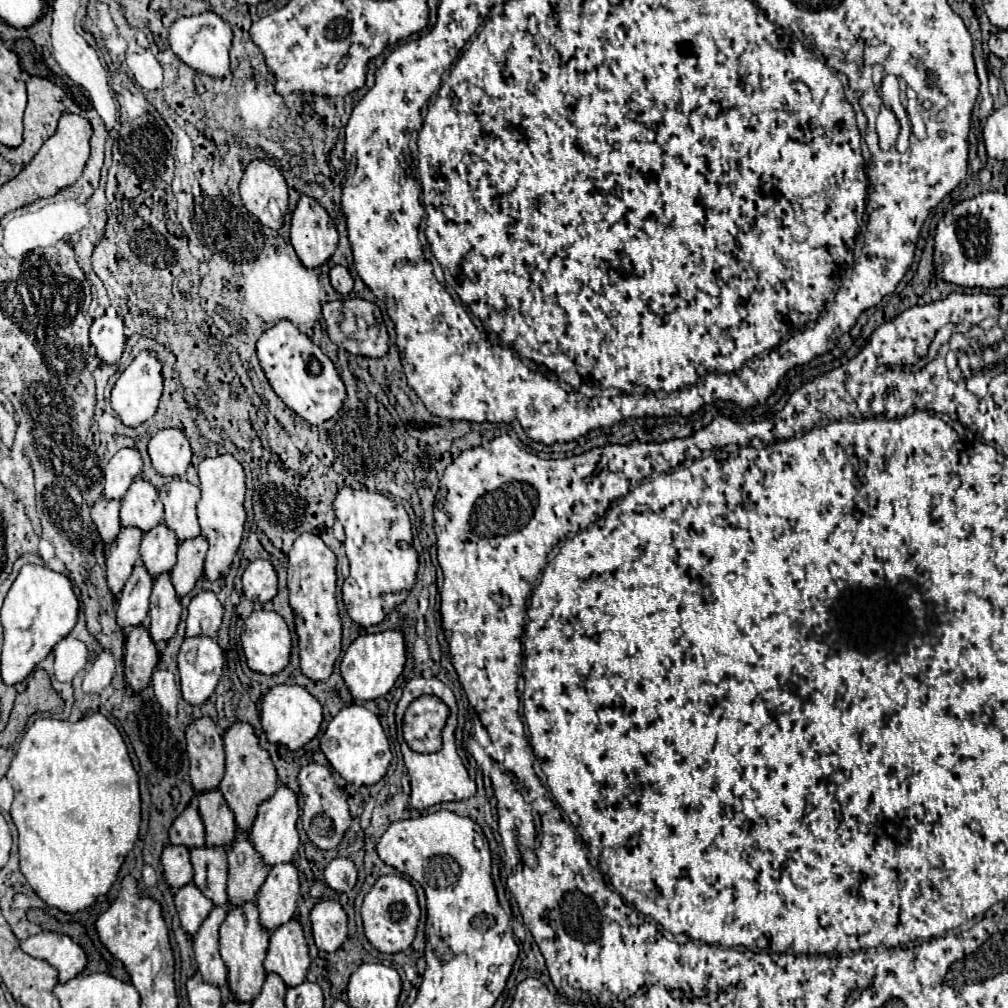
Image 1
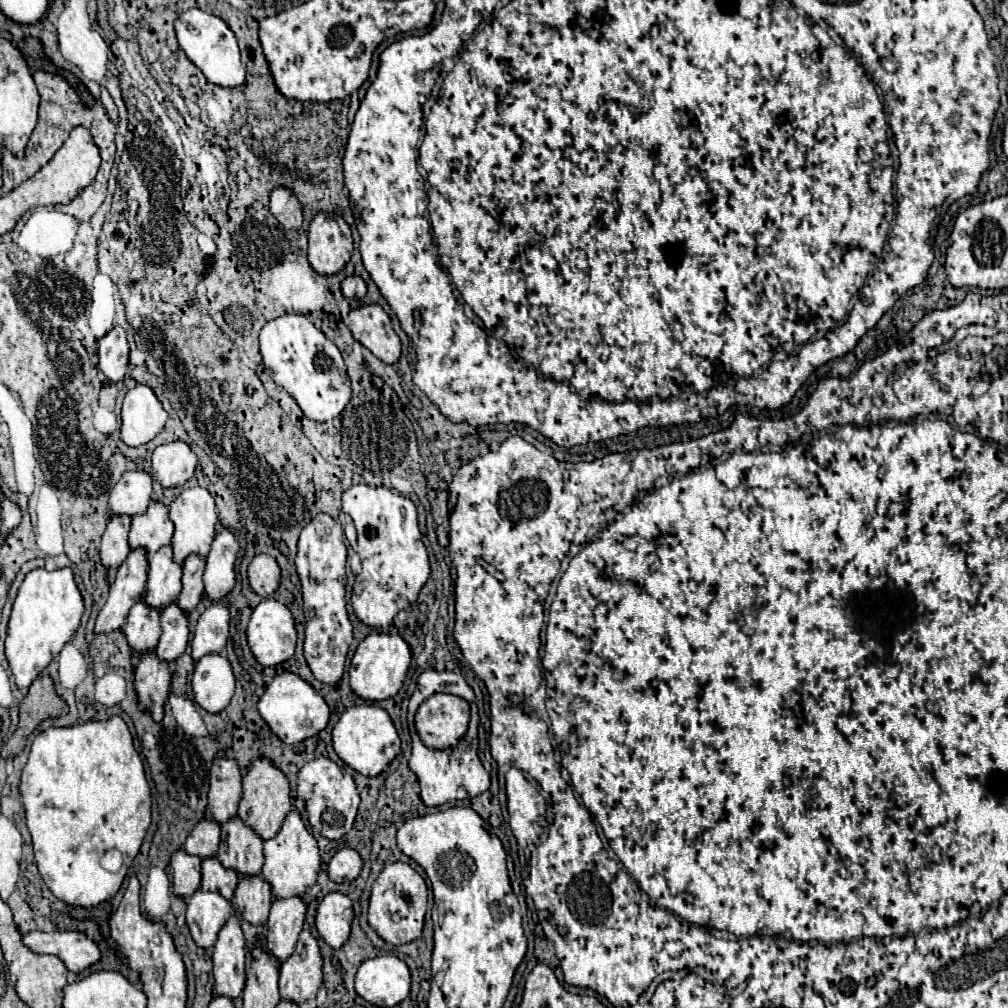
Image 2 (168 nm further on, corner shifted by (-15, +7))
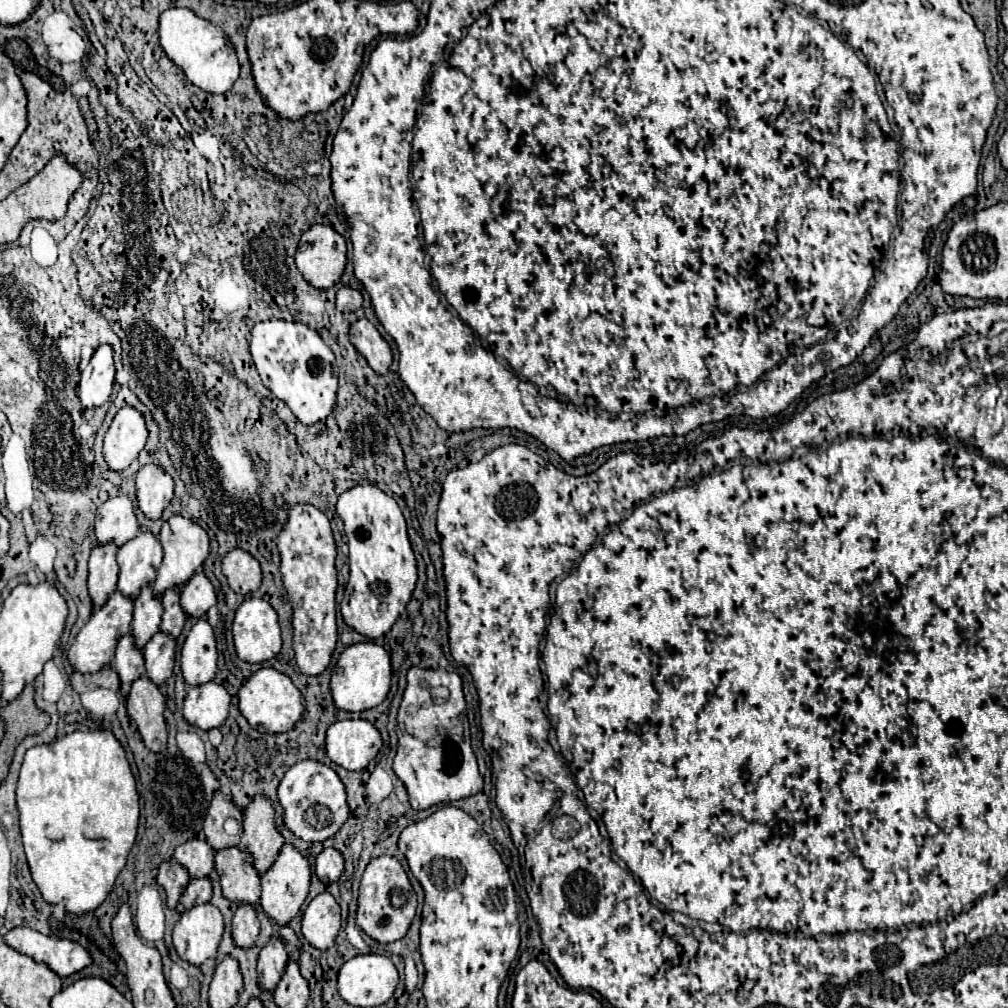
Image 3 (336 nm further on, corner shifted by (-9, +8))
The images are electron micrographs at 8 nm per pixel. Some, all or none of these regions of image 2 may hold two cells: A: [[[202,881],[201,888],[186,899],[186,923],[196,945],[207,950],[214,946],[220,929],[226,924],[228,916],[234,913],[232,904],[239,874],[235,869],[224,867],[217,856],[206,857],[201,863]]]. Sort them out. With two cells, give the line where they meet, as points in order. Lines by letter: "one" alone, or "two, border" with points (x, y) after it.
A: two, border (201, 888), (218, 892), (231, 902)

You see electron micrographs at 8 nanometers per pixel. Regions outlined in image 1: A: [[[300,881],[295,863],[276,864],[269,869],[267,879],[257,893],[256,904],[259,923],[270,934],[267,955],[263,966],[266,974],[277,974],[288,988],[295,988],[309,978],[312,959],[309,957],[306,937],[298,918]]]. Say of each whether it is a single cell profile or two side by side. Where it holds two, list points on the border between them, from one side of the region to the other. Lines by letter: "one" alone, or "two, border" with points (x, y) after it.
A: two, border (297, 916), (294, 916), (287, 923), (283, 923), (270, 934)

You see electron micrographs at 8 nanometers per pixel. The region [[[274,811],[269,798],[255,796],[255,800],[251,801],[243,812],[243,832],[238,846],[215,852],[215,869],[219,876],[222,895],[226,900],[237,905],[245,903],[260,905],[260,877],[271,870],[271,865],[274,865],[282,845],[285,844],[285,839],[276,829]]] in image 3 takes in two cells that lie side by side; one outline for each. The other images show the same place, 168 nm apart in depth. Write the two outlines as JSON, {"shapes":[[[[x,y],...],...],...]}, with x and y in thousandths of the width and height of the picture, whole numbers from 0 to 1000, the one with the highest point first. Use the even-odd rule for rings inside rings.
{"shapes":[[[[253,790],[241,806],[241,825],[235,841],[250,850],[257,869],[269,863],[283,832],[274,822],[272,801],[264,790]]],[[[235,840],[213,845],[213,862],[220,888],[235,898],[258,898],[259,875],[250,850]]]]}

